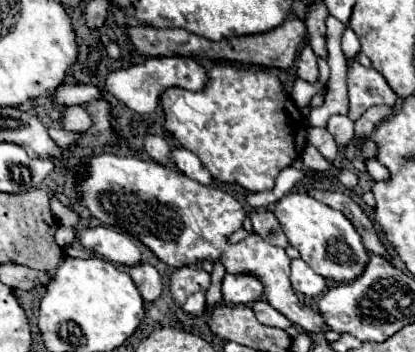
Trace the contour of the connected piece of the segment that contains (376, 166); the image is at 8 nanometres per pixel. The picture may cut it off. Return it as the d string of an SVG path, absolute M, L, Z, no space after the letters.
M365 160L365 168L371 174L373 180L383 180L387 178L387 170L383 170L383 166L377 160Z

